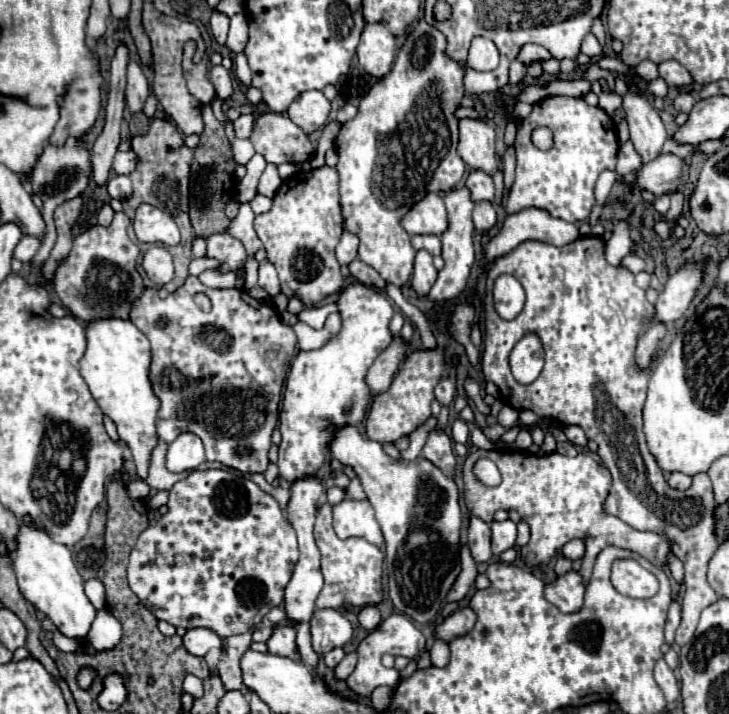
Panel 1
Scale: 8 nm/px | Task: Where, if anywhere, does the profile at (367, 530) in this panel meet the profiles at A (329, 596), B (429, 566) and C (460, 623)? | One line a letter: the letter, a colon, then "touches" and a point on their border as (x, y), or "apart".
A: touches (353, 536)
B: touches (377, 521)
C: apart

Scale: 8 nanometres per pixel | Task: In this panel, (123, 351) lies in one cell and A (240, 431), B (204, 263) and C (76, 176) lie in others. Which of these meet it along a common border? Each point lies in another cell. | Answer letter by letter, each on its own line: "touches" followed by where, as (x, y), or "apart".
A: touches (148, 374)
B: apart
C: apart

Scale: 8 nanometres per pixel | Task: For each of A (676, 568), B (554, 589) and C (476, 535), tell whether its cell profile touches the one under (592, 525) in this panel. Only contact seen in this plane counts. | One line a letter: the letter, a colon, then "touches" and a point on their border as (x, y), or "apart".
A: touches (666, 558)
B: touches (582, 577)
C: touches (480, 517)

